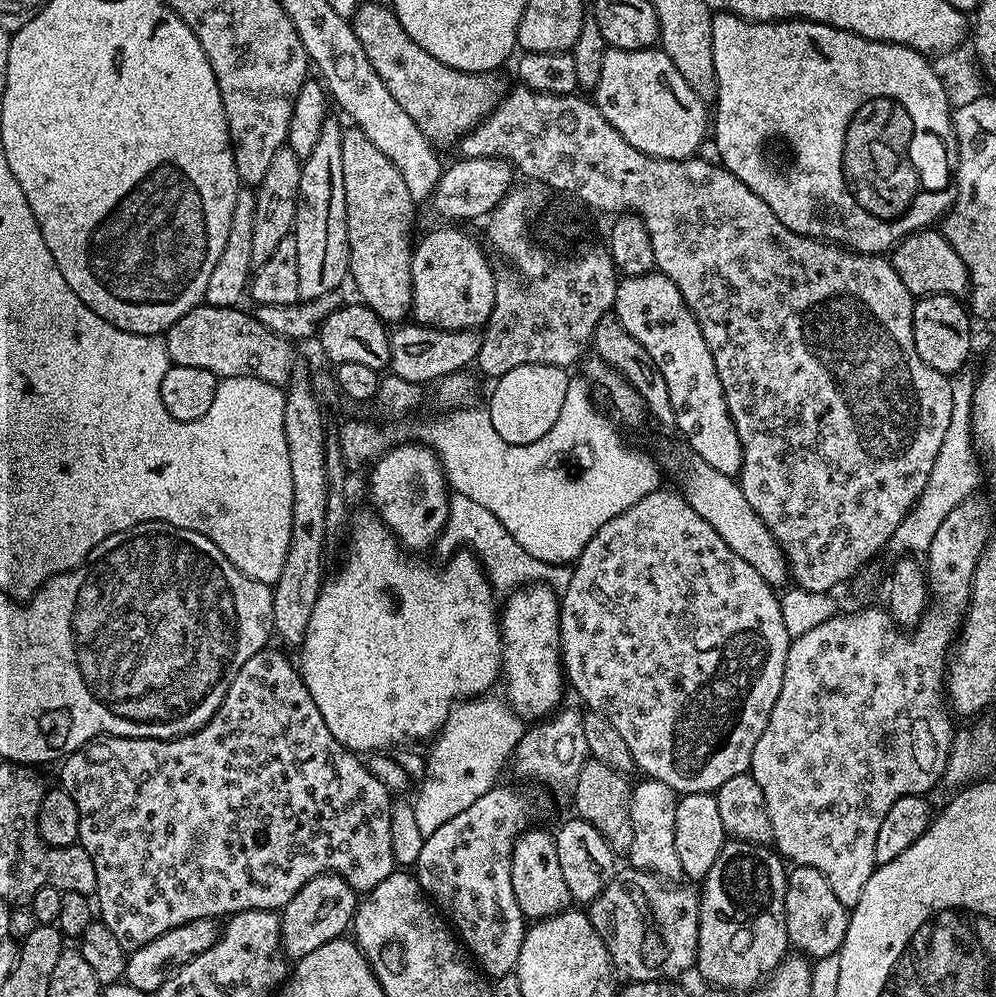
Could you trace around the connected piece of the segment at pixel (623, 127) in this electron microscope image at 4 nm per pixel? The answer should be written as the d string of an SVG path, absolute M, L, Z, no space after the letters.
M659 47L642 50L609 48L602 58L602 76L594 89L594 103L600 113L642 154L667 160L691 160L697 155L704 131L710 128L706 102L698 98L674 62Z

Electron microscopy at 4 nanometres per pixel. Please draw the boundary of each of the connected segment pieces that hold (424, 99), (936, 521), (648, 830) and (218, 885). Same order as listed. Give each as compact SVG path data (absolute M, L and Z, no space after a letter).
M361 3L350 23L354 34L358 34L358 42L362 42L362 50L366 50L366 58L370 58L370 66L378 70L390 94L394 94L394 102L414 118L414 126L426 134L433 146L459 141L473 132L509 91L510 84L496 72L463 72L426 54L426 50L402 30L402 22L398 22L387 3Z
M968 370L958 372L952 379L951 386L951 416L949 429L942 438L941 449L934 460L934 467L927 476L926 486L922 494L917 498L911 510L904 516L898 526L898 530L887 542L887 549L892 550L893 555L924 554L934 540L935 531L942 526L947 514L973 495L979 488L980 468L978 456L972 438L972 398L975 388L975 375Z
M644 778L641 781L640 785L637 783L633 787L632 797L628 803L630 806L630 822L634 822L634 842L626 854L626 860L633 864L631 866L633 869L650 872L662 880L683 881L685 874L682 870L682 862L678 858L678 849L674 847L674 814L676 813L678 793L670 786L666 786L666 782L658 782L651 778Z
M266 646L254 654L254 658L249 658L246 666L234 674L234 682L230 682L230 690L226 690L222 706L218 706L210 722L196 732L177 736L175 740L139 740L129 736L97 738L85 744L79 752L65 756L59 765L59 783L78 806L79 847L84 848L86 854L90 854L90 862L94 862L94 904L98 909L98 918L110 926L114 938L118 938L125 950L146 946L146 942L154 942L154 938L166 934L166 930L174 930L186 922L224 918L246 910L283 910L290 898L294 898L294 894L298 894L298 890L310 882L310 878L318 878L327 872L350 882L357 894L367 894L394 871L390 850L393 793L370 772L357 753L342 747L338 738L330 734L326 722L322 722L322 714L318 714L318 706L314 706L314 698L310 698L310 690L304 683L301 669L297 665L295 668L279 652L279 647L272 647Z

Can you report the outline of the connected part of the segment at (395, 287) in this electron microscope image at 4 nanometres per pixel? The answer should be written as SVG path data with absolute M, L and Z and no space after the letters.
M355 126L349 127L342 138L342 186L346 186L348 271L350 273L351 283L356 283L356 292L360 295L357 297L370 310L374 310L374 314L378 314L381 320L387 322L389 325L399 325L401 322L409 319L412 310L412 254L414 251L414 236L412 240L412 207L414 207L414 201L410 190L406 190L406 182L402 180L402 174L398 174L394 162L390 162L390 158L386 158L386 154L382 154L382 150L378 150L378 146L374 146L374 142L370 142L370 138L366 138L366 134Z

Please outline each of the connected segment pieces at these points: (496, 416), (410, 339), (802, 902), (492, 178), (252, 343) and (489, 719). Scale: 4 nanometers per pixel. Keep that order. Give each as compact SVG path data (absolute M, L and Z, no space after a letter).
M527 363L497 377L489 402L486 402L490 422L504 442L529 445L547 433L562 412L563 399L569 389L571 375L565 368L545 363Z
M404 322L393 327L390 335L392 337L391 375L417 386L428 383L431 385L444 376L465 371L475 361L480 349L481 333L476 330L447 332L441 328L426 328L415 322Z
M796 866L788 872L784 909L788 942L797 953L809 958L839 953L846 938L850 912L842 906L842 902L838 902L834 890L830 890L830 882L826 882L818 870Z
M465 156L463 158L456 158L452 165L445 167L440 174L440 181L438 186L432 192L430 197L430 205L440 216L445 216L445 221L460 222L456 220L476 220L487 217L496 209L498 202L502 202L502 198L508 193L509 188L513 187L514 169L511 164L498 158L470 158Z
M205 303L190 309L163 333L169 361L178 366L198 366L198 370L210 370L217 378L253 376L267 384L287 385L294 375L292 363L296 356L292 353L293 345L277 332L262 326L255 315L248 313L247 316L242 309L240 306L216 308Z
M481 694L459 701L431 741L432 749L426 752L427 772L418 784L420 793L414 796L414 815L425 837L434 834L438 826L446 826L450 818L458 818L482 794L497 787L500 767L507 760L509 763L516 751L525 721L516 715L507 699L499 700L492 695Z

